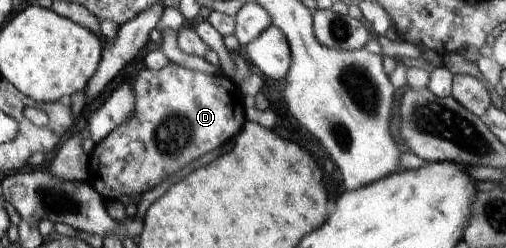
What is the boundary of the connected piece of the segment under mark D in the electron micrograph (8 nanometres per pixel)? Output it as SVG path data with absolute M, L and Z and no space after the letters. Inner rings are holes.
M170 62L159 71L148 70L147 68L143 69L139 71L134 78L129 79L129 81L134 85L134 92L136 95L136 108L133 117L111 131L111 133L109 133L107 137L104 137L98 144L95 144L92 152L88 154L90 168L87 181L91 184L93 189L96 189L96 191L100 193L103 200L127 201L132 197L140 197L140 195L143 195L145 192L157 187L157 185L167 179L169 175L175 176L177 171L181 171L183 167L189 165L189 163L193 163L193 161L199 159L201 155L213 151L213 149L217 149L217 147L221 147L227 139L235 137L246 122L245 112L243 111L243 100L245 95L243 95L237 85L222 73L219 75L218 73L205 74L202 72L194 72Z

